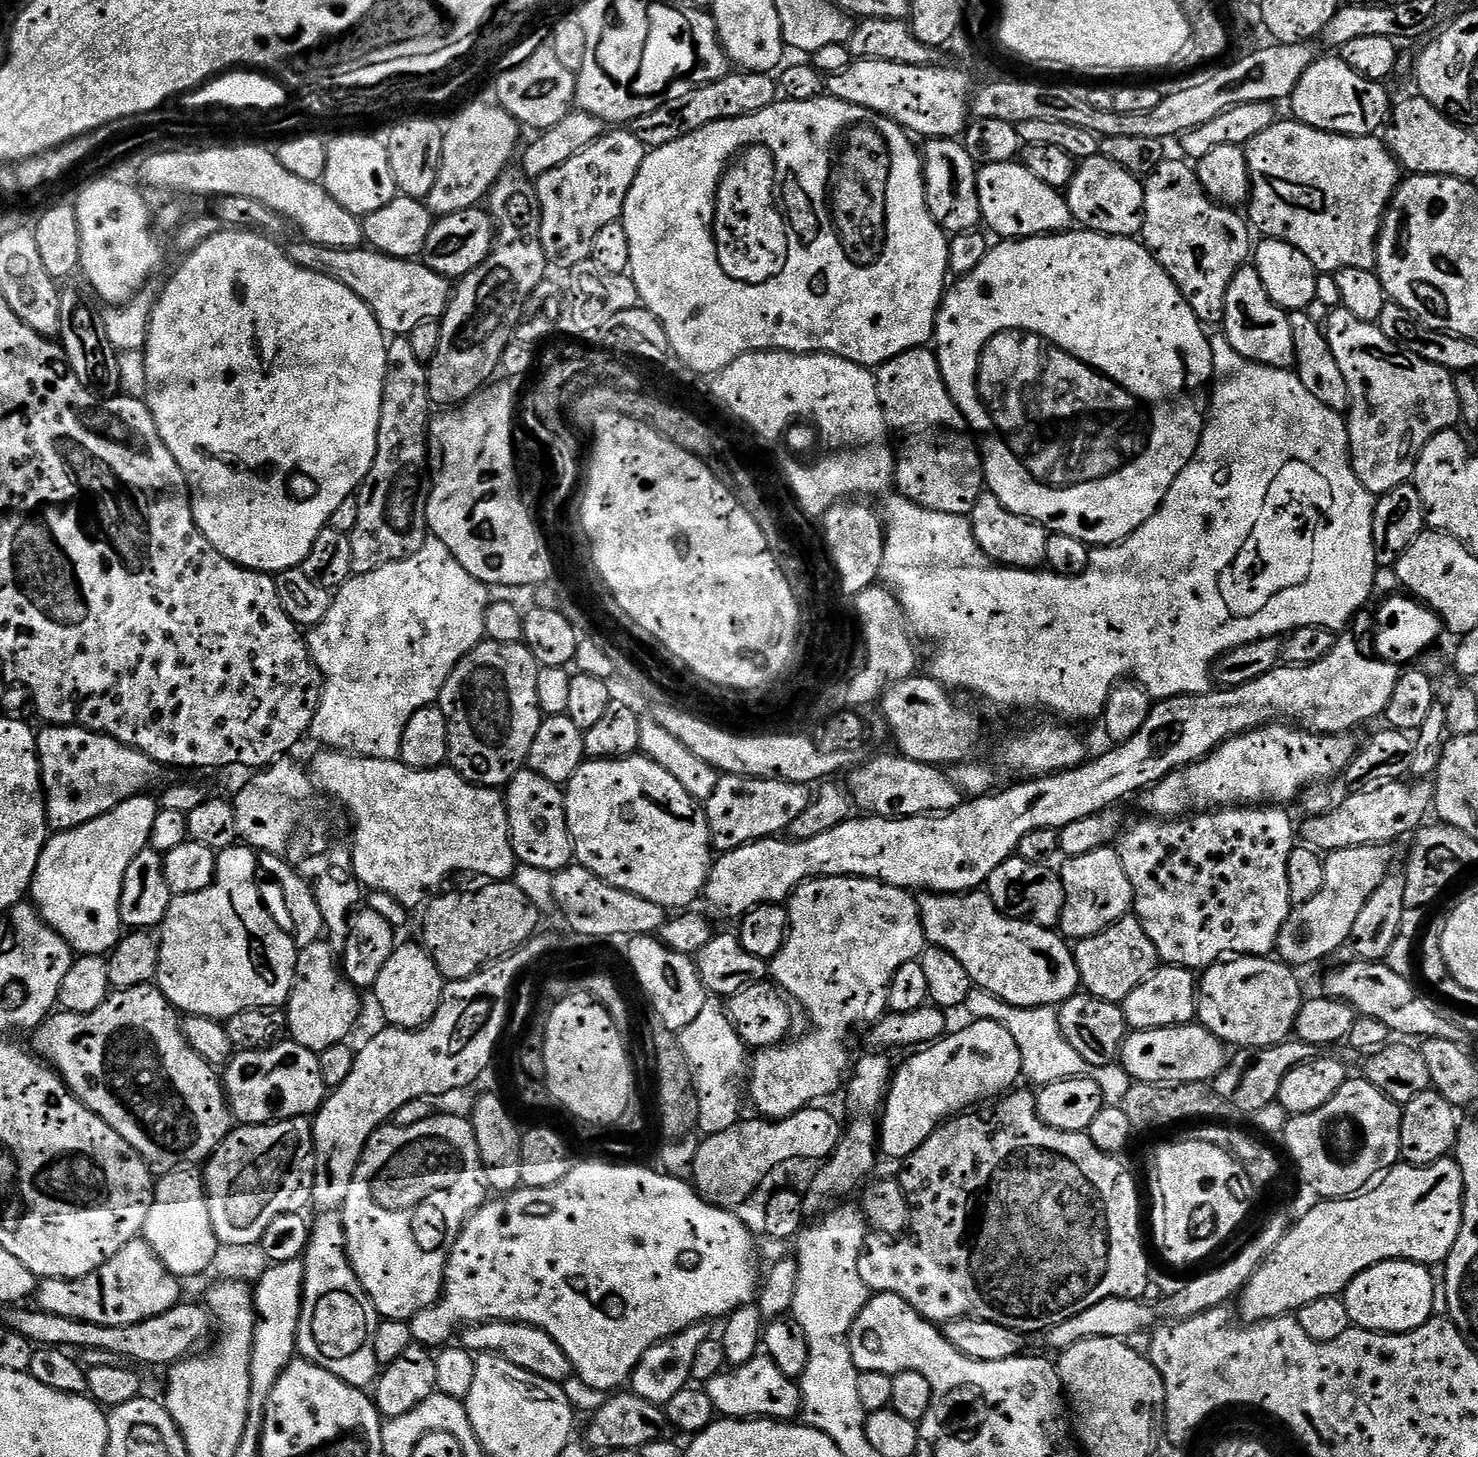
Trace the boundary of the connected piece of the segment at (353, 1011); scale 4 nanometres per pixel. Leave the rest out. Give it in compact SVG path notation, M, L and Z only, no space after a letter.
M317 942L299 949L296 981L286 1005L291 1039L317 1054L335 1044L345 1043L360 1016L361 993L349 984L338 963L337 953L335 956L332 951L333 945L328 942Z

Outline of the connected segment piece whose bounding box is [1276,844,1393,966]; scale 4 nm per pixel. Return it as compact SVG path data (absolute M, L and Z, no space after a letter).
M1358 846L1343 848L1327 853L1323 857L1324 885L1310 902L1298 904L1288 915L1276 943L1279 959L1289 966L1296 964L1316 964L1328 955L1339 953L1352 939L1354 921L1362 906L1378 890L1378 886L1390 874L1388 863L1392 860L1393 849L1388 846Z

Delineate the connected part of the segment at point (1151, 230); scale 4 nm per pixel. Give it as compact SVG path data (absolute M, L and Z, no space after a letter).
M1165 158L1158 170L1143 181L1142 240L1190 302L1190 310L1201 324L1220 326L1224 323L1226 290L1230 290L1236 271L1245 267L1253 255L1253 233L1249 221L1236 213L1239 211L1215 203L1196 177L1195 167L1187 159L1179 159Z

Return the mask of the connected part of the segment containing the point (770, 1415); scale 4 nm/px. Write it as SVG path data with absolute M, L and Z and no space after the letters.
M758 1354L741 1368L732 1368L710 1378L706 1391L710 1402L721 1417L735 1418L740 1422L748 1422L753 1418L767 1418L772 1422L792 1422L802 1412L799 1383L793 1377L782 1374L782 1370L767 1354Z

